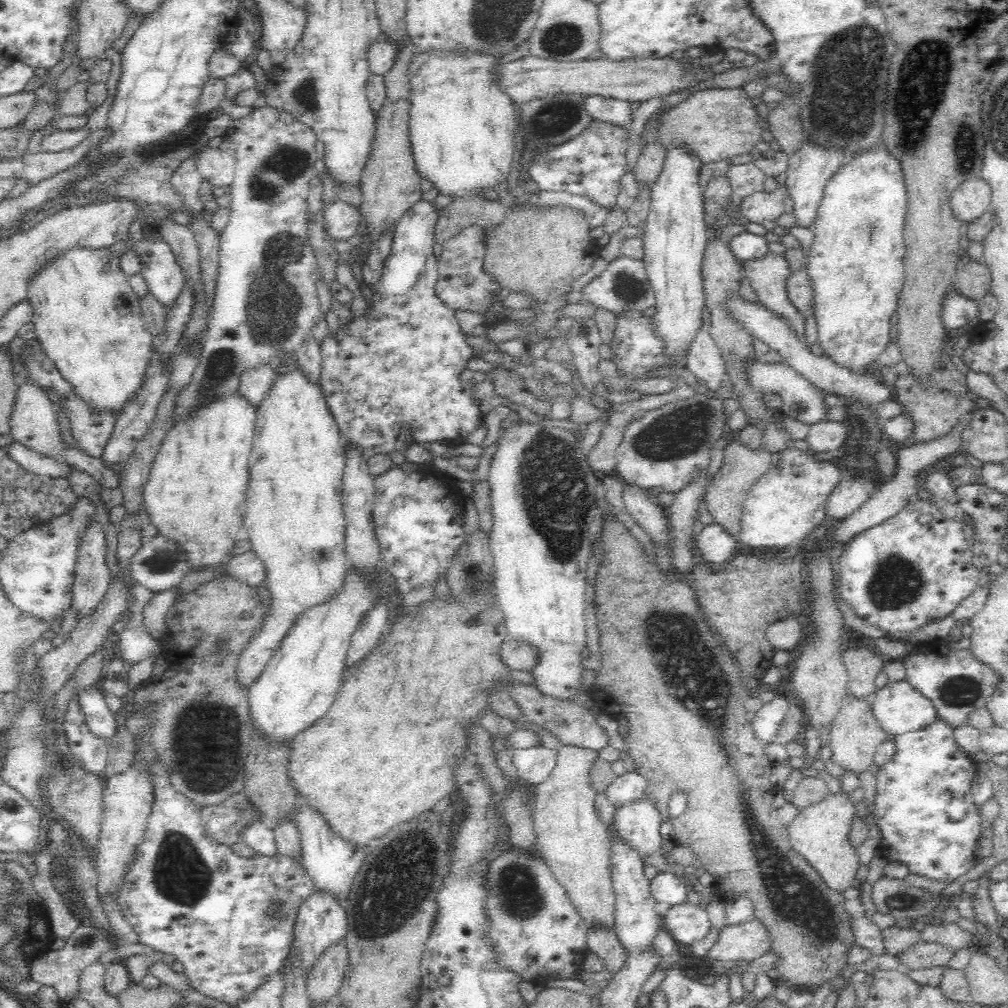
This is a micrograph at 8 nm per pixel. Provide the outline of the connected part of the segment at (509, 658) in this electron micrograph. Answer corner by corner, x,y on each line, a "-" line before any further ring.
507,639
502,644
500,657
506,665
514,670
524,670
530,673
542,658
542,649
526,640

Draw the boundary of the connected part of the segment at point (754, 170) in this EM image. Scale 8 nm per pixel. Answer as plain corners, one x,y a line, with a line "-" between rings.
754,163
732,164
727,168
726,176
730,179
732,192
743,198
763,191
767,177

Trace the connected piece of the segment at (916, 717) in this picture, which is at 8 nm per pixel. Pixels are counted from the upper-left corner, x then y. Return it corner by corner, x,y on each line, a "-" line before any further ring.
898,679
880,690
872,701
872,710
888,734
920,730
938,717
934,703
918,692
908,679

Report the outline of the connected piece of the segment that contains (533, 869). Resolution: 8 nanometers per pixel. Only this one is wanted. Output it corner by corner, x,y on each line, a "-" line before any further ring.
522,850
501,852
486,864
483,872
485,927
481,940
489,944
494,965
513,973
521,981
541,982
546,985
552,978
575,978
582,971
586,957
588,928
574,910
564,888
556,881
547,863
537,854

